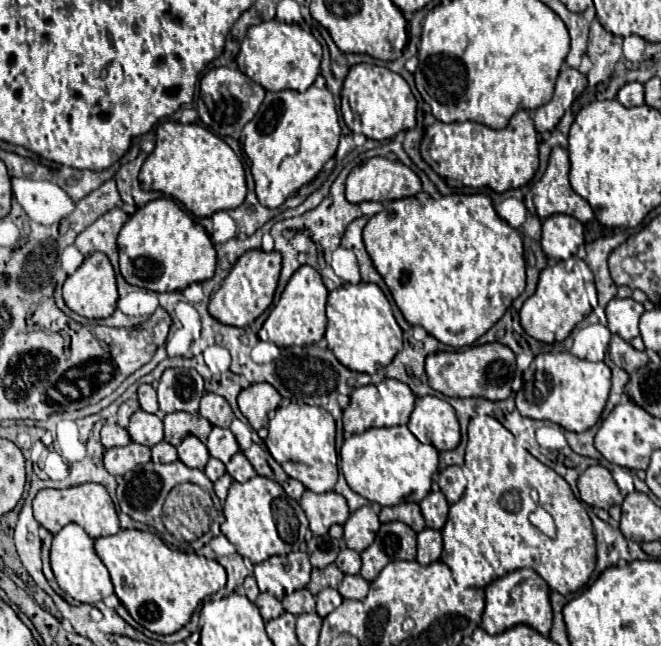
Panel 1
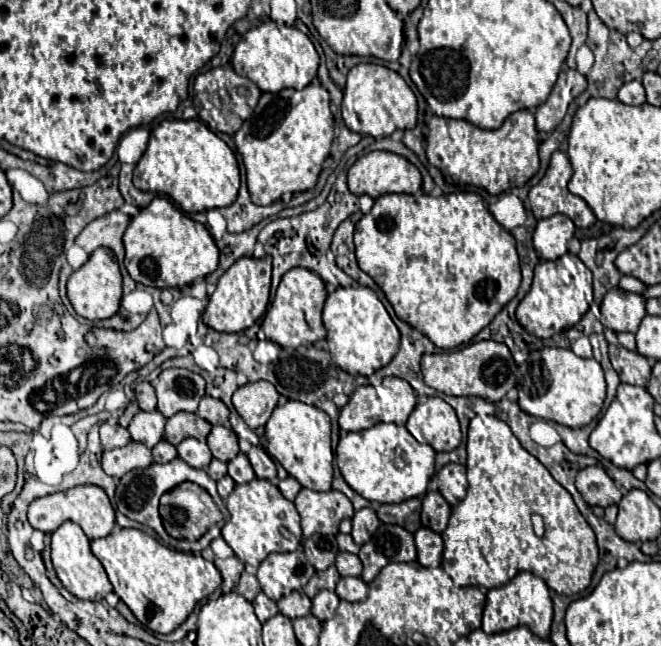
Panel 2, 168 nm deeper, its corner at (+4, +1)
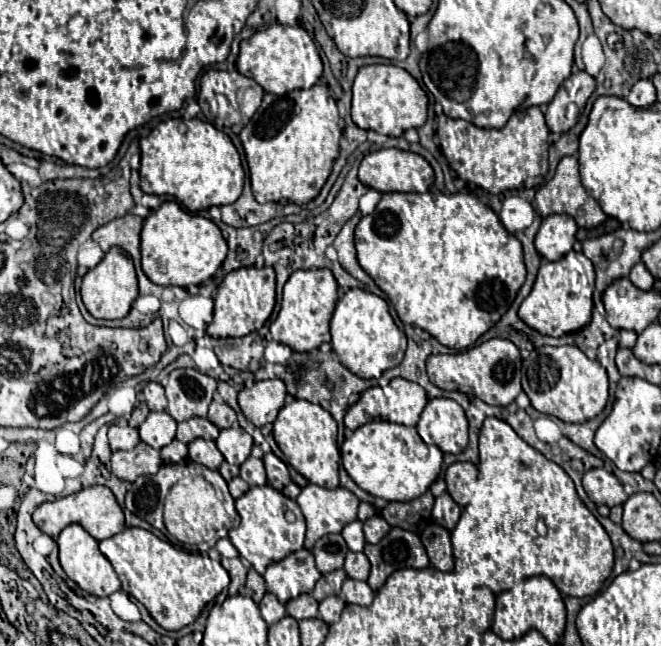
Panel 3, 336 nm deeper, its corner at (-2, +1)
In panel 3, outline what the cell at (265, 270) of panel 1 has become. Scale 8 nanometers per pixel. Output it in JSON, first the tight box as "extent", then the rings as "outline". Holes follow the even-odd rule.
{"extent":[208,267,276,337],"outline":[[[242,267],[230,271],[214,299],[214,321],[208,325],[212,337],[244,337],[258,331],[270,317],[276,303],[276,273],[272,267]]]}

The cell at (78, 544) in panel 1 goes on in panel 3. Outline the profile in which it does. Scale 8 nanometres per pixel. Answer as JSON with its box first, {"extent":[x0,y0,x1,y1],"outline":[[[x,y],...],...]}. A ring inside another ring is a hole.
{"extent":[56,525,120,597],"outline":[[[68,525],[56,539],[58,547],[60,547],[60,565],[64,569],[64,573],[86,593],[94,595],[94,597],[110,597],[114,591],[120,589],[120,579],[114,571],[114,567],[110,565],[110,561],[106,557],[102,557],[102,553],[98,551],[98,541],[84,531],[82,525]]]}

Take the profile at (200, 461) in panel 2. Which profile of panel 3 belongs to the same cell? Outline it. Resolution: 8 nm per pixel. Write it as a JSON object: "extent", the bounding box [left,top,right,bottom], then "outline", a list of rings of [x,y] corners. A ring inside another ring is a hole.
{"extent":[188,439,224,469],"outline":[[[194,439],[192,443],[188,443],[188,457],[208,469],[218,469],[224,461],[214,441],[206,441],[206,439]]]}

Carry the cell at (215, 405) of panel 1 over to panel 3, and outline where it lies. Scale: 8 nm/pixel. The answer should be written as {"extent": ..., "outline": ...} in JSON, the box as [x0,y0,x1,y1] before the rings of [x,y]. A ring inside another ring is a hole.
{"extent":[208,401,236,429],"outline":[[[212,401],[210,403],[210,411],[208,411],[208,419],[218,427],[218,429],[228,429],[232,425],[236,425],[236,413],[230,405],[222,403],[222,401]]]}

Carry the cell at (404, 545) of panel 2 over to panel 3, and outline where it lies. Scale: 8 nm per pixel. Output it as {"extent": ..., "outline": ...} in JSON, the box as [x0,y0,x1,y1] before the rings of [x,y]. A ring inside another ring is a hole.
{"extent":[364,529,430,591],"outline":[[[390,529],[390,533],[380,543],[376,545],[368,543],[364,547],[364,555],[372,563],[368,585],[374,591],[380,589],[386,583],[388,575],[394,573],[396,569],[404,567],[422,569],[430,565],[418,535],[404,529]]]}

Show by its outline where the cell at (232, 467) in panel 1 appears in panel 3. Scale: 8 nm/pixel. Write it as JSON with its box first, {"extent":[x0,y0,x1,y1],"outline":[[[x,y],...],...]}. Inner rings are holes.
{"extent":[240,457,266,487],"outline":[[[248,457],[248,459],[240,465],[240,477],[242,477],[250,487],[252,487],[252,485],[266,485],[266,473],[264,473],[262,459]]]}

